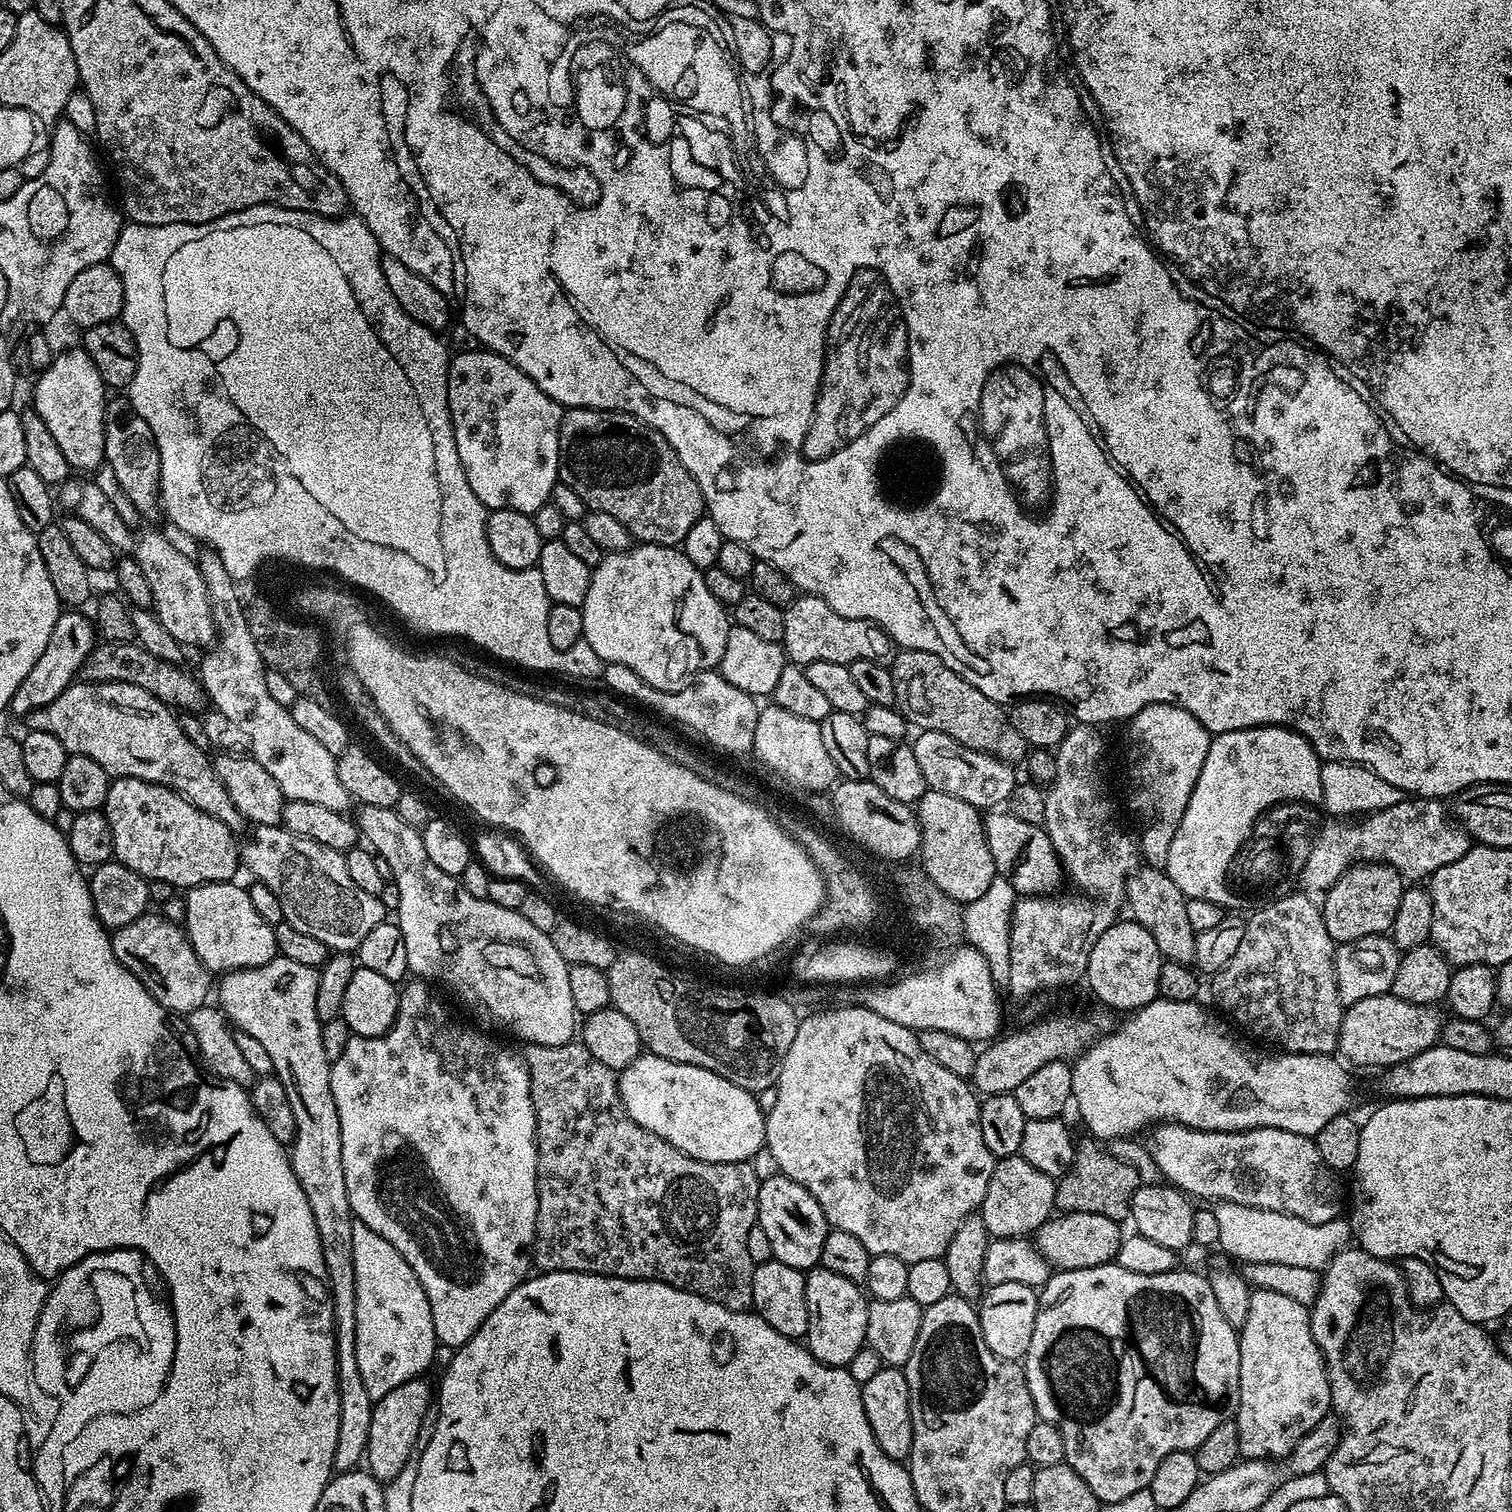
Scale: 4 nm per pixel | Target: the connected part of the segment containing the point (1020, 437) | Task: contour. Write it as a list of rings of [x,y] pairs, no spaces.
[[[996,360],[988,372],[984,372],[984,380],[980,380],[980,396],[976,396],[976,436],[984,440],[986,450],[996,460],[998,478],[1004,479],[1004,488],[1008,488],[1008,496],[1012,503],[1012,510],[1024,520],[1032,520],[1035,524],[1049,524],[1051,516],[1056,516],[1056,495],[1060,489],[1060,475],[1056,473],[1056,456],[1052,456],[1052,428],[1048,428],[1048,380],[1044,380],[1043,374],[1038,368],[1032,368],[1032,364],[1024,364],[1024,360]]]

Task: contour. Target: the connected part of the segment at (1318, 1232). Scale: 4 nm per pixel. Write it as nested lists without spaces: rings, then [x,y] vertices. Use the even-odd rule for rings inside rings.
[[[1226,1200],[1219,1201],[1212,1213],[1214,1218],[1218,1218],[1219,1247],[1237,1256],[1240,1262],[1283,1262],[1286,1266],[1320,1270],[1345,1247],[1344,1235],[1350,1232],[1349,1225],[1347,1228],[1339,1219],[1314,1225],[1288,1213],[1251,1208]]]

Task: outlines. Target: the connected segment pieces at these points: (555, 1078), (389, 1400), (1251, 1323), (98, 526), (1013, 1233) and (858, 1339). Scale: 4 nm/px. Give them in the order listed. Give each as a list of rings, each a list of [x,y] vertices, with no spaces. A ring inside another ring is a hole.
[[[573,1042],[571,1044],[563,1044],[562,1046],[542,1046],[541,1044],[529,1044],[522,1052],[524,1064],[528,1067],[530,1074],[530,1098],[534,1102],[534,1114],[536,1115],[536,1138],[540,1153],[538,1154],[538,1170],[536,1171],[536,1189],[538,1190],[538,1218],[536,1219],[536,1243],[532,1249],[532,1259],[535,1267],[540,1272],[593,1272],[594,1274],[602,1274],[603,1276],[617,1276],[618,1278],[626,1278],[627,1280],[657,1280],[663,1284],[674,1286],[678,1290],[686,1290],[698,1294],[707,1300],[718,1302],[722,1306],[734,1309],[735,1312],[743,1312],[751,1305],[752,1302],[752,1270],[753,1263],[750,1258],[750,1250],[746,1250],[746,1237],[749,1236],[750,1230],[757,1227],[758,1221],[758,1190],[760,1189],[761,1180],[758,1178],[755,1167],[751,1163],[742,1164],[707,1164],[698,1158],[690,1158],[682,1150],[678,1150],[674,1146],[670,1146],[670,1142],[666,1142],[662,1138],[658,1138],[658,1134],[654,1134],[650,1130],[646,1130],[642,1126],[638,1126],[638,1122],[634,1122],[634,1118],[627,1114],[621,1114],[622,1105],[620,1102],[620,1086],[618,1076],[615,1071],[606,1066],[602,1066],[602,1062],[598,1062],[598,1058],[594,1058],[594,1054],[590,1054],[590,1050],[586,1050],[583,1042]]]
[[[417,1378],[410,1382],[402,1382],[402,1386],[390,1390],[390,1394],[386,1394],[372,1405],[366,1468],[381,1482],[394,1479],[401,1470],[409,1467],[417,1451],[418,1441],[421,1439],[420,1431],[424,1428],[424,1419],[427,1416],[429,1419],[430,1409],[434,1404],[433,1385],[431,1388],[426,1381],[427,1379]]]
[[[1255,1289],[1250,1298],[1250,1311],[1246,1317],[1246,1326],[1238,1329],[1238,1335],[1240,1337],[1240,1401],[1236,1407],[1234,1419],[1236,1429],[1238,1430],[1240,1456],[1246,1460],[1283,1461],[1284,1457],[1290,1454],[1290,1450],[1294,1450],[1296,1443],[1305,1434],[1311,1432],[1314,1426],[1318,1426],[1318,1422],[1322,1422],[1322,1418],[1329,1415],[1330,1409],[1332,1408],[1328,1368],[1324,1365],[1324,1356],[1320,1353],[1318,1342],[1314,1342],[1309,1305],[1303,1304],[1302,1302],[1294,1302],[1294,1298],[1286,1298],[1286,1294],[1277,1294],[1274,1290]]]
[[[91,479],[65,480],[58,488],[58,504],[65,508],[63,511],[67,515],[77,516],[92,526],[106,542],[112,544],[117,553],[132,556],[134,562],[142,566],[142,574],[146,574],[146,582],[150,582],[151,607],[162,626],[174,634],[180,645],[193,644],[200,648],[203,644],[211,645],[217,639],[212,604],[208,601],[208,584],[200,573],[199,563],[193,557],[191,560],[178,545],[171,544],[162,533],[155,532],[152,526],[137,530],[133,525],[122,522],[122,518],[118,518],[118,510],[110,506],[110,498],[106,498],[106,494],[102,494],[102,490],[98,490]]]
[[[1022,1155],[997,1159],[994,1174],[990,1174],[990,1186],[986,1186],[986,1198],[978,1209],[979,1216],[986,1222],[989,1237],[1014,1240],[1035,1234],[1054,1215],[1056,1186],[1053,1177],[1042,1174],[1038,1166],[1030,1166]]]
[[[822,1266],[807,1269],[804,1277],[806,1282],[806,1310],[808,1311],[808,1334],[806,1347],[818,1358],[818,1362],[829,1364],[835,1368],[845,1367],[860,1348],[865,1347],[866,1310],[869,1297],[859,1283],[850,1278],[842,1278],[842,1274],[834,1274],[834,1270],[826,1270]]]

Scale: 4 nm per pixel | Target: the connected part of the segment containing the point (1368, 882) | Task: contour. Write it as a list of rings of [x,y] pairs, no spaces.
[[[1359,862],[1345,869],[1322,896],[1324,921],[1332,941],[1348,944],[1358,938],[1391,933],[1394,914],[1398,914],[1398,902],[1402,902],[1405,887],[1405,878],[1388,864]]]

